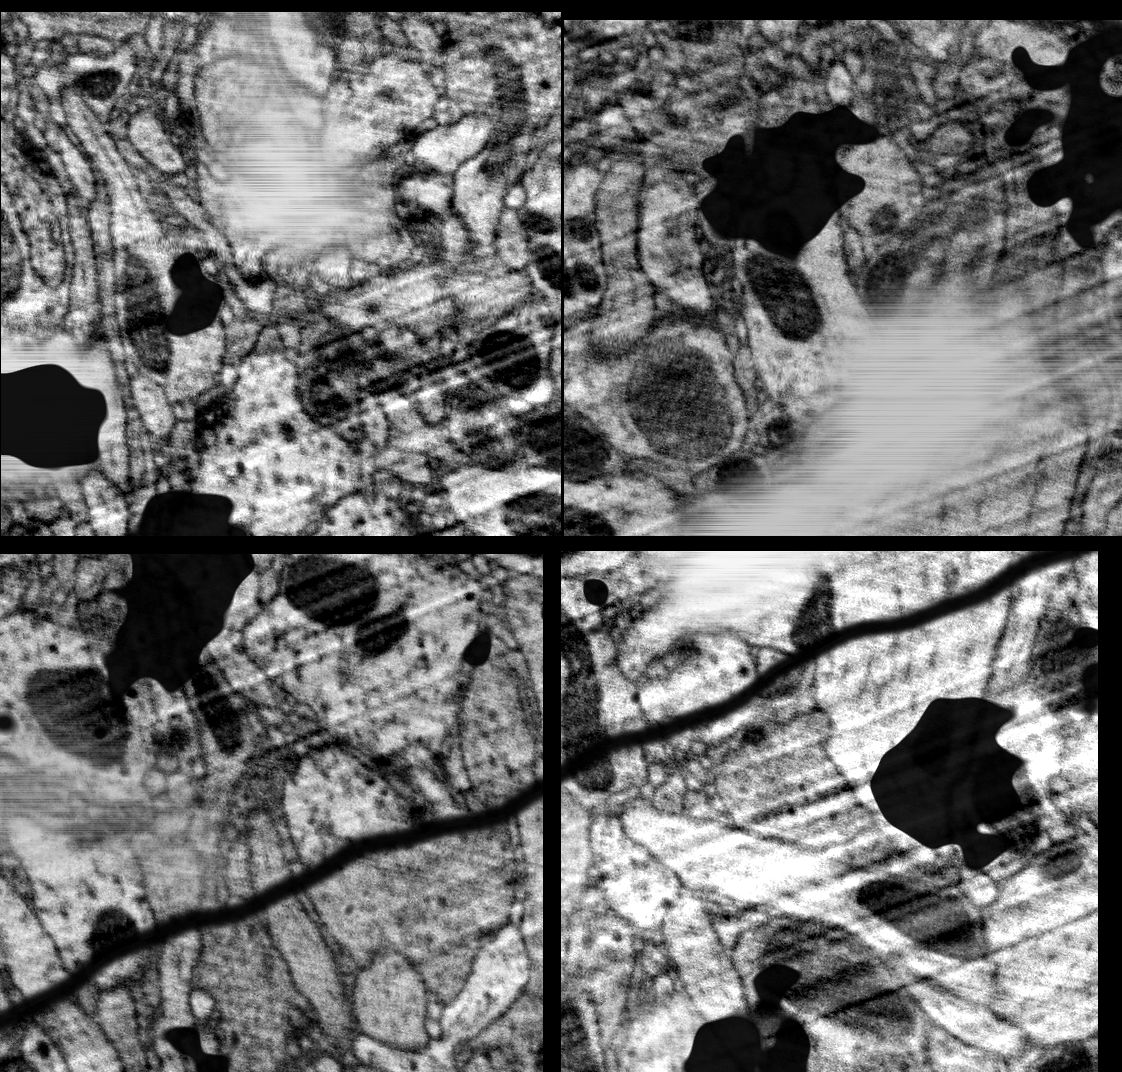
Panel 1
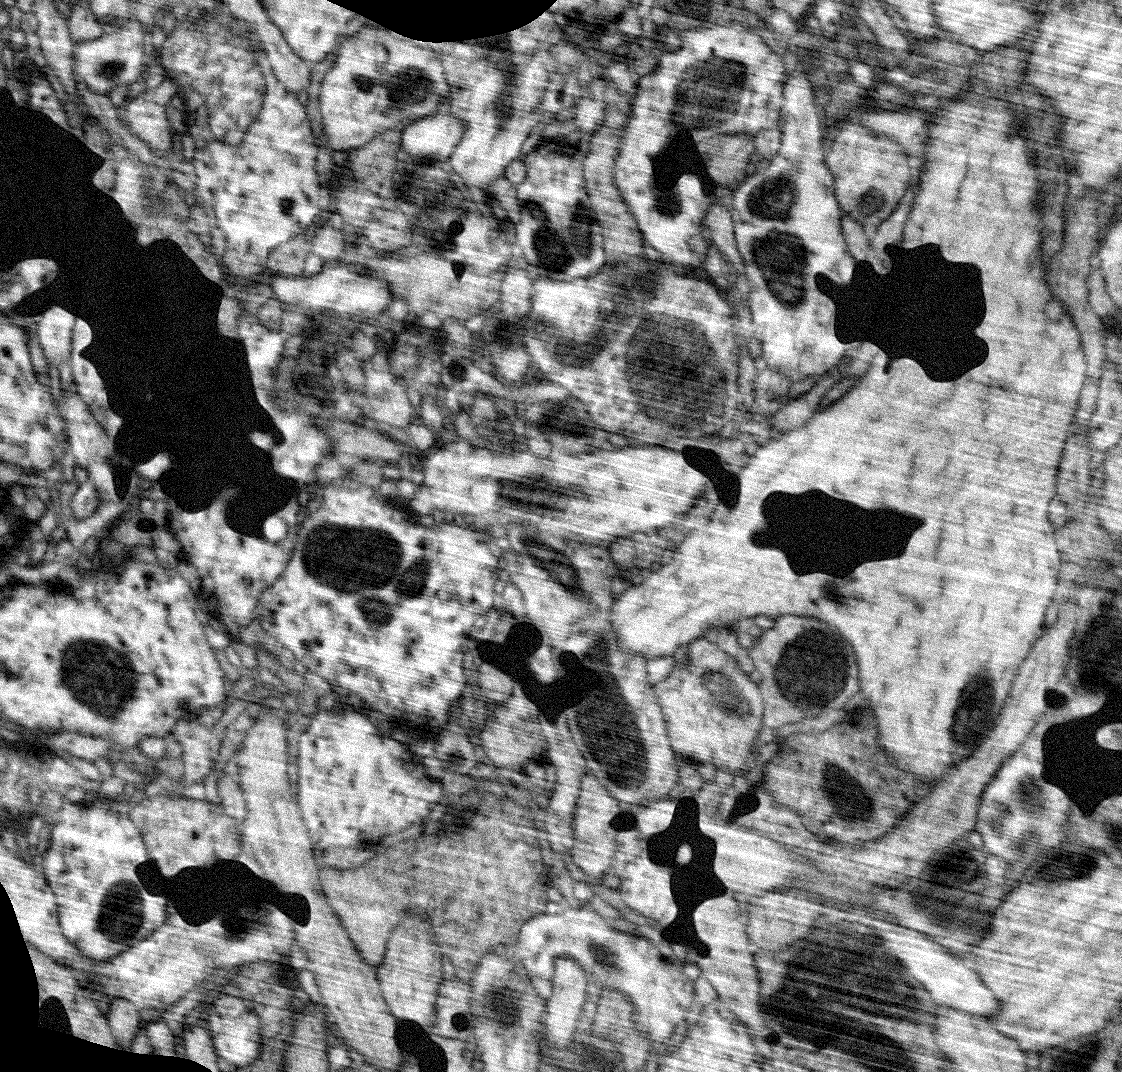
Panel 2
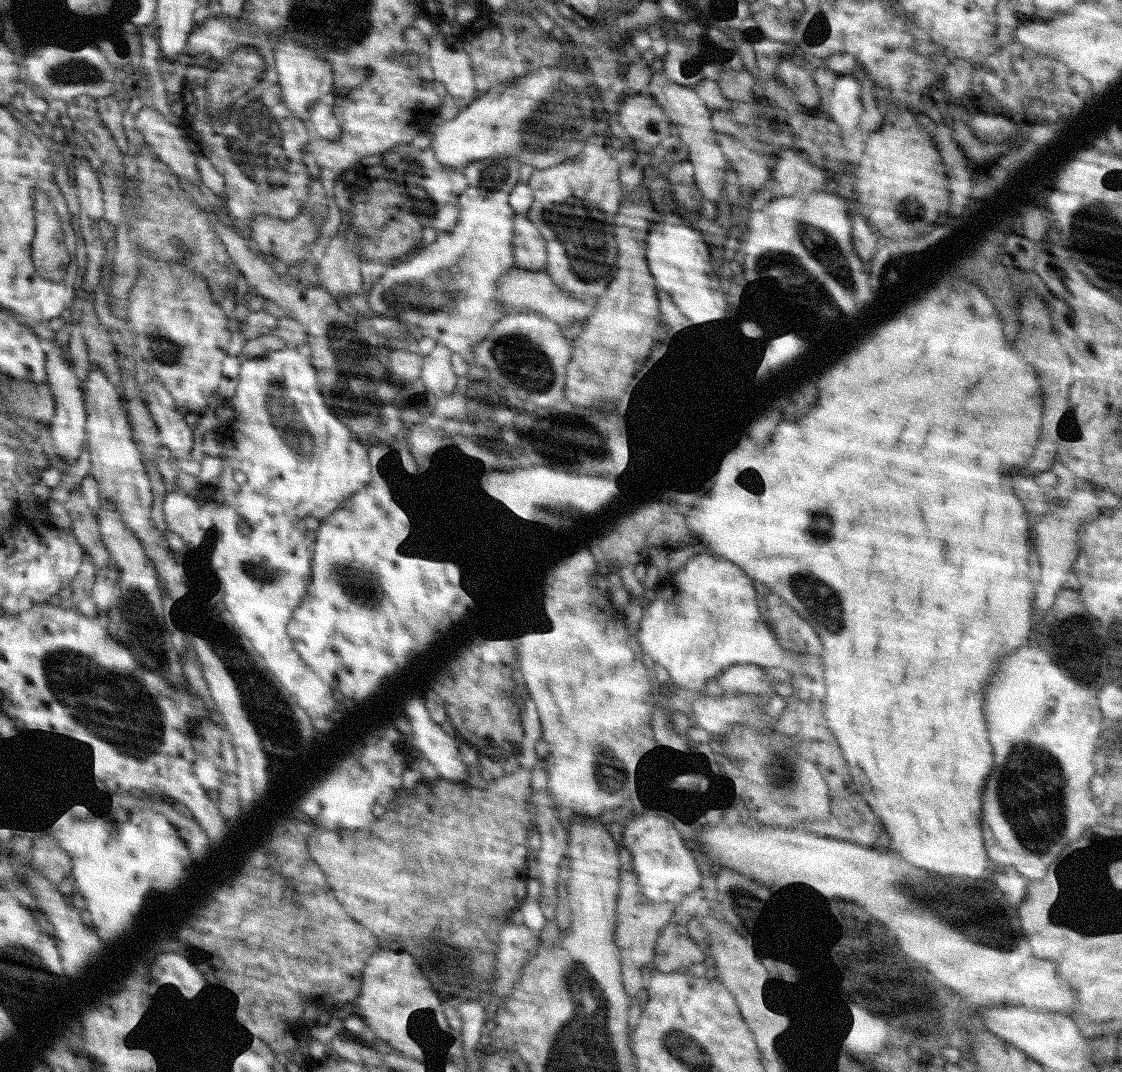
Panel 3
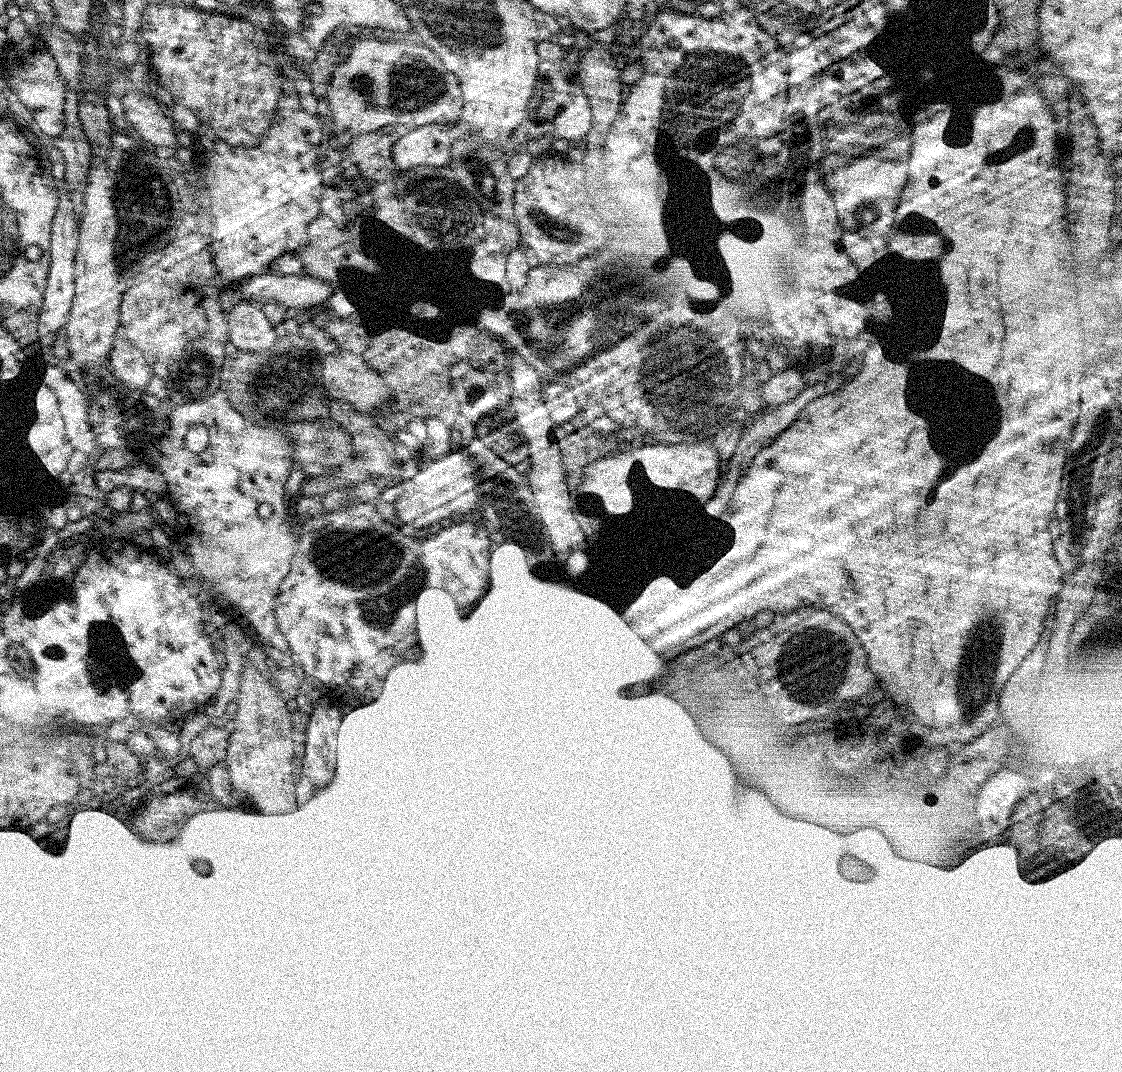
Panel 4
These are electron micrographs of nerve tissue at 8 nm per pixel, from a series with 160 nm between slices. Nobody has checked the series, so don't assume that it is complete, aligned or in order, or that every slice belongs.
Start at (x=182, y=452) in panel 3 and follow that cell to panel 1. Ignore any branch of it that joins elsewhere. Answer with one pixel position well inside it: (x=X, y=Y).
(x=151, y=401)

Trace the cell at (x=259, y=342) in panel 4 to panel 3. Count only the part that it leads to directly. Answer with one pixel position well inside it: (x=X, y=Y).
(x=299, y=459)

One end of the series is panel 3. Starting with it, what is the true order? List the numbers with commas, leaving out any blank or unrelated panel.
3, 1, 2, 4

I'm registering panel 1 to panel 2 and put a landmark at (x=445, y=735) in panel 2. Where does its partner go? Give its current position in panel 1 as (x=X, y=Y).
(x=436, y=775)

